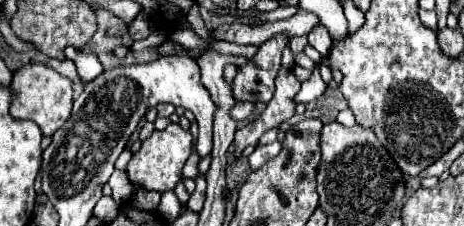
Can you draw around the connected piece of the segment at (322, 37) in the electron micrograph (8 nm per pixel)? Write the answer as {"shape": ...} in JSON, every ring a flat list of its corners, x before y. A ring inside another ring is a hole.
{"shape":[[318,24,318,26,314,26,314,28,310,30,308,42,310,42,310,46,314,46,322,56,328,56,328,48,330,48,330,44,332,44,332,38,330,38,328,30,326,30,322,24]]}

